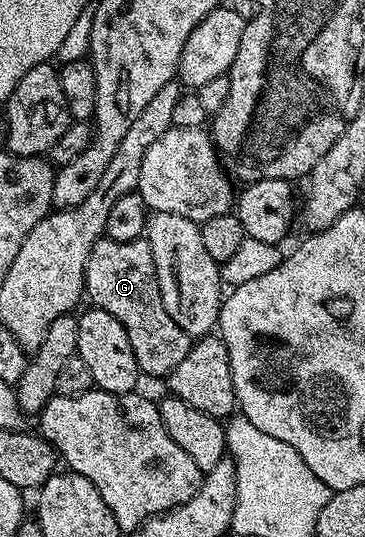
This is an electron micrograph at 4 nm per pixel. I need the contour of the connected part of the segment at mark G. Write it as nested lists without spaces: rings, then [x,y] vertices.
[[[100,239],[92,246],[92,254],[88,254],[88,262],[86,263],[86,291],[85,295],[90,296],[89,303],[93,307],[100,310],[108,310],[108,314],[112,314],[112,318],[116,318],[116,322],[120,322],[124,326],[124,330],[128,334],[128,342],[132,342],[132,354],[136,354],[136,362],[138,363],[138,371],[143,377],[146,376],[162,376],[169,377],[172,370],[176,370],[176,366],[180,366],[180,362],[184,362],[184,358],[190,353],[192,347],[192,338],[184,330],[180,330],[180,326],[176,326],[176,322],[172,322],[172,314],[168,314],[168,310],[164,310],[164,298],[160,294],[160,286],[156,278],[156,266],[152,262],[152,246],[148,246],[146,239],[133,240],[132,242],[116,242],[115,240]]]

